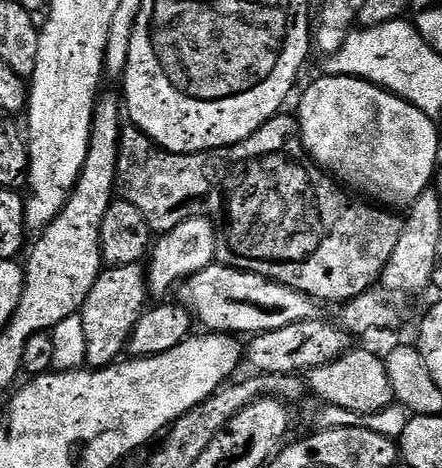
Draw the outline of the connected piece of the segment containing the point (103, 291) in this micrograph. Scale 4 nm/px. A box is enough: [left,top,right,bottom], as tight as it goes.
[81,264,149,370]

